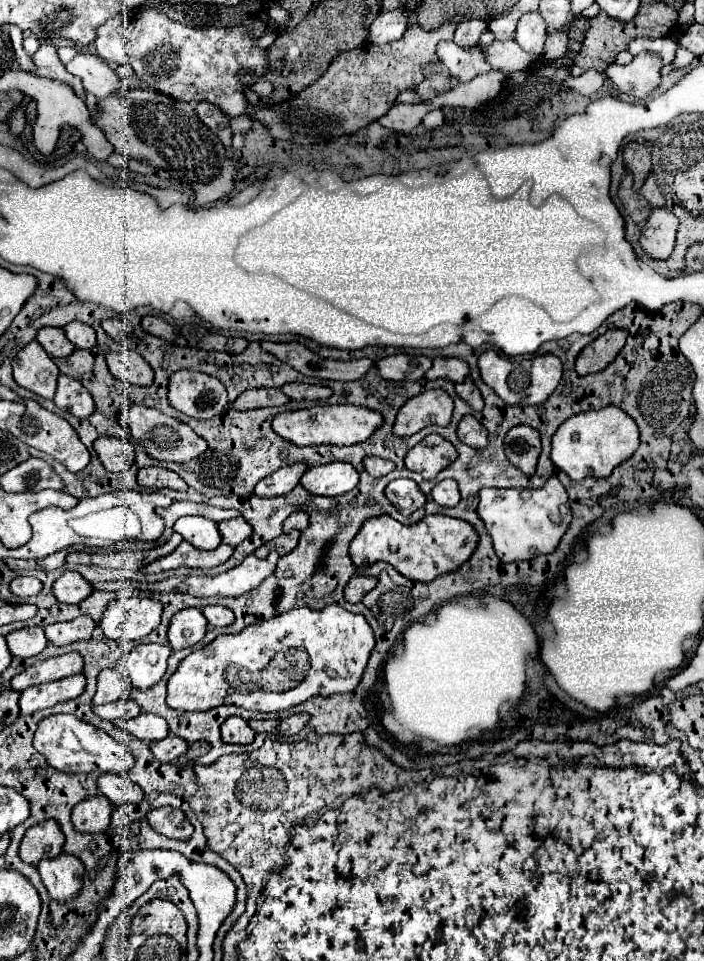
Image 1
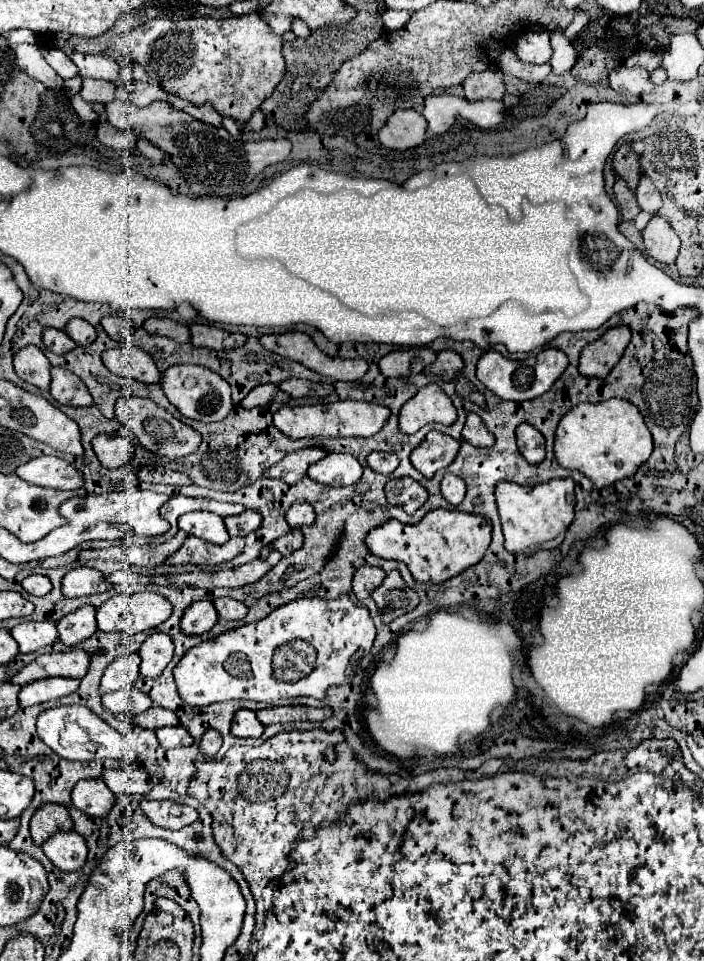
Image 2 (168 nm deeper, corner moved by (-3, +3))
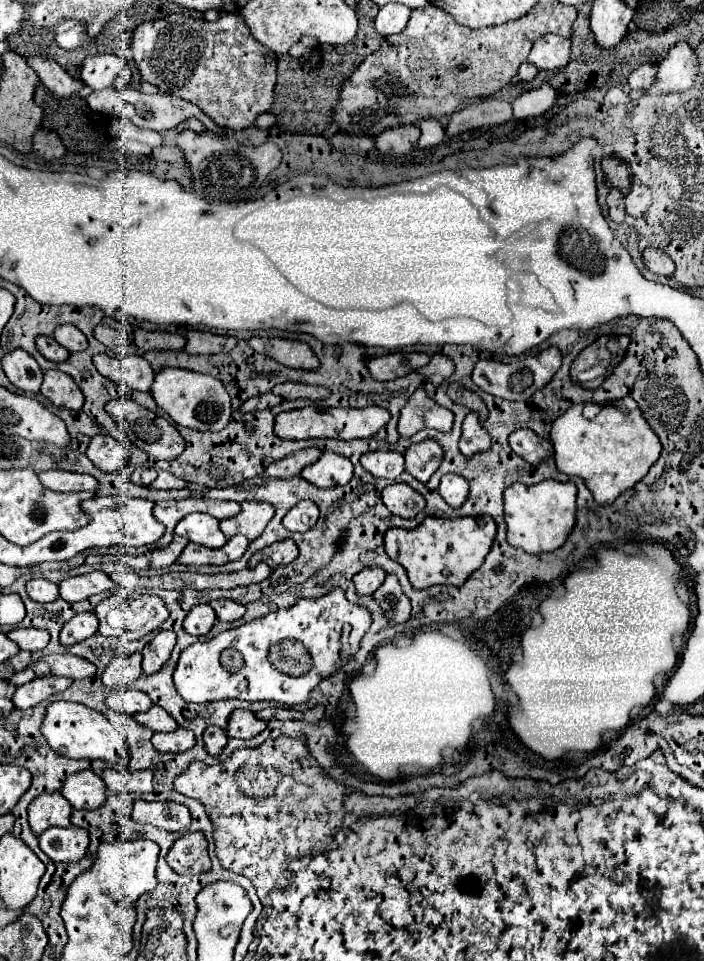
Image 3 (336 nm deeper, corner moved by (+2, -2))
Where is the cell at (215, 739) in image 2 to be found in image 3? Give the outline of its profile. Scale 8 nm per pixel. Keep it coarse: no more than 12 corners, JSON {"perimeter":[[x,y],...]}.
{"perimeter":[[210,725],[204,731],[206,751],[218,757],[228,743],[224,729]]}

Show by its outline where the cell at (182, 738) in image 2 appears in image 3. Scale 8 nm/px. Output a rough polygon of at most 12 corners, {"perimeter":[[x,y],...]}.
{"perimeter":[[192,731],[154,733],[152,745],[160,753],[182,753],[196,745]]}

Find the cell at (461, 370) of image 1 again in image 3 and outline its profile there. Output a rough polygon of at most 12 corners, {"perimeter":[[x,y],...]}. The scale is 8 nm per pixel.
{"perimeter":[[436,353],[418,371],[438,387],[454,373],[454,363]]}

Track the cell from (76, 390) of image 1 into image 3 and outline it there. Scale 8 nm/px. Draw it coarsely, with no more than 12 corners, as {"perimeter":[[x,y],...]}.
{"perimeter":[[46,371],[40,393],[60,409],[82,409],[74,379]]}

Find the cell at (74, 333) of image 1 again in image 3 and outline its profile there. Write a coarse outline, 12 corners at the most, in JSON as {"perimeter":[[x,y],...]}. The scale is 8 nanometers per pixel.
{"perimeter":[[74,325],[56,327],[54,339],[70,353],[88,347]]}

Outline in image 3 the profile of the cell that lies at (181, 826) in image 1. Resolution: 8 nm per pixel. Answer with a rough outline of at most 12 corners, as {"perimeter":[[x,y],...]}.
{"perimeter":[[174,801],[134,803],[132,819],[166,831],[190,825],[188,807]]}

